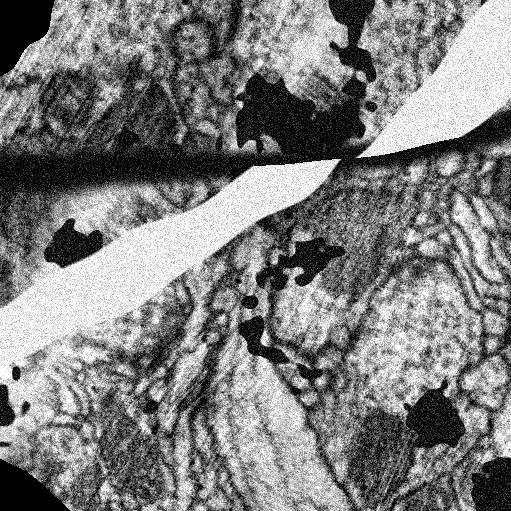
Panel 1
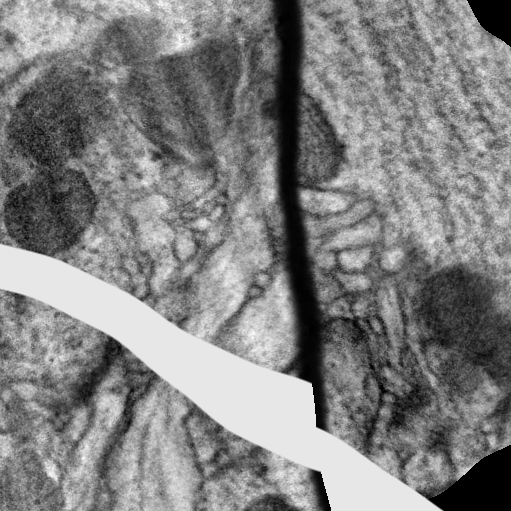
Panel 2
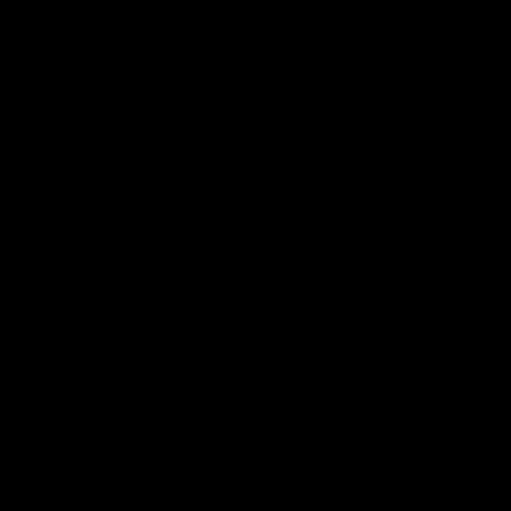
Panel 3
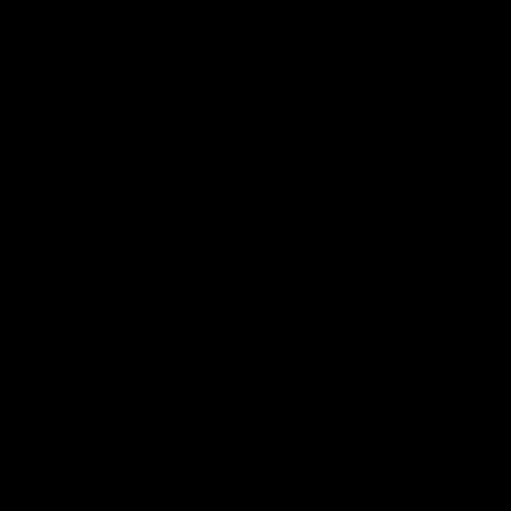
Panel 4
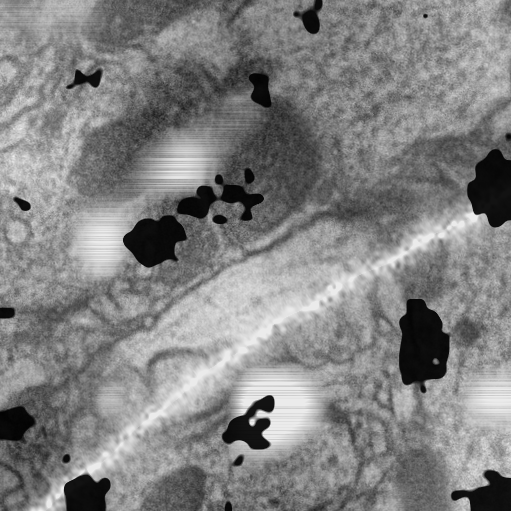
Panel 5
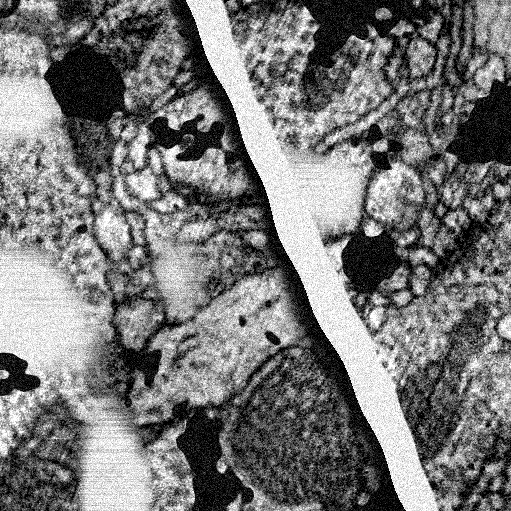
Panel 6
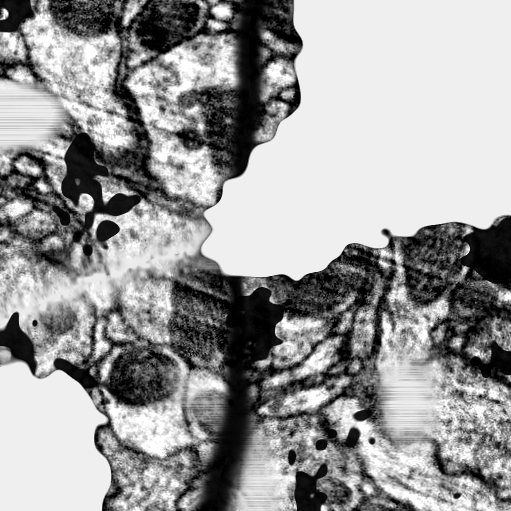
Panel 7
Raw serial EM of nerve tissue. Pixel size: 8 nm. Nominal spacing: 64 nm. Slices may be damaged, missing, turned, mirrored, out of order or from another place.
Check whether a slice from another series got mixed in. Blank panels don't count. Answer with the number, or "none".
7

